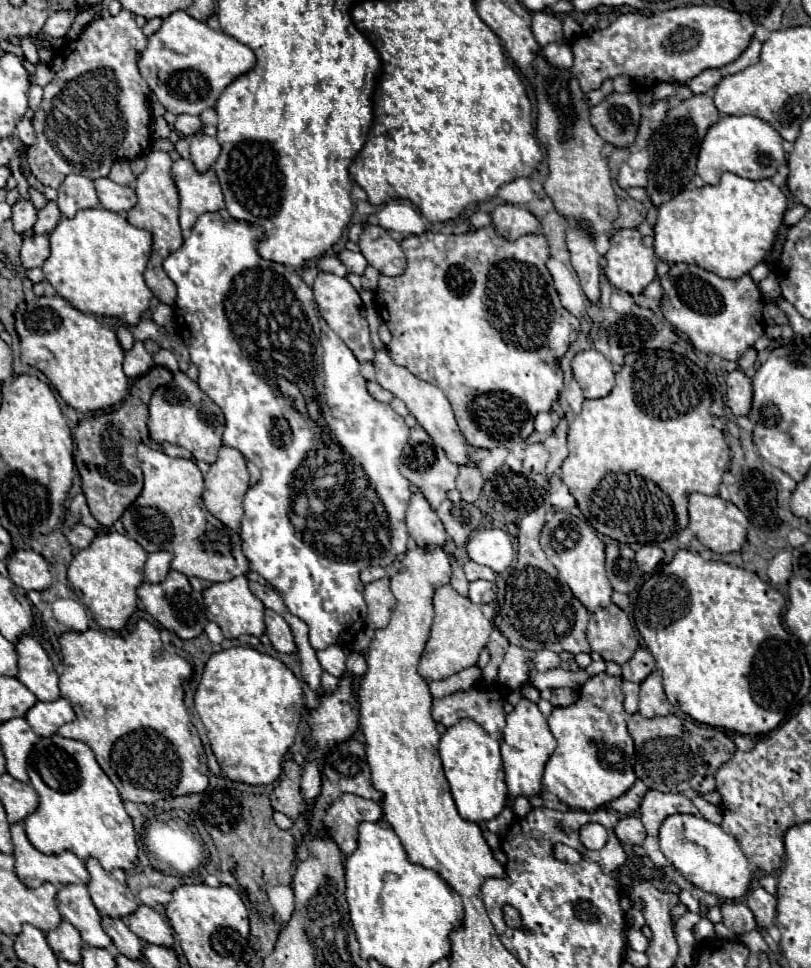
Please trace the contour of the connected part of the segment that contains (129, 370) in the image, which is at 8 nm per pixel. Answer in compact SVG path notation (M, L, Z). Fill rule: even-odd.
M135 342L133 348L129 352L125 352L125 360L123 360L123 372L127 378L139 378L143 376L151 366L153 366L153 358L151 354L143 348L143 342Z

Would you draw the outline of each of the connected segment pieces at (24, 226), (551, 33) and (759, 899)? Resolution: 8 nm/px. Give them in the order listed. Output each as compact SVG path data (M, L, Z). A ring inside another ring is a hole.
M19 198L15 204L13 204L13 228L23 234L25 230L33 228L35 226L35 220L37 220L37 210L35 206L31 204L31 200L25 200L25 198Z
M533 12L533 24L531 30L535 34L535 40L541 46L547 46L551 42L563 40L563 28L561 20L549 12Z
M753 888L747 894L747 906L751 908L755 922L757 922L757 930L769 930L775 922L775 904L777 898L769 892L765 892L763 888Z

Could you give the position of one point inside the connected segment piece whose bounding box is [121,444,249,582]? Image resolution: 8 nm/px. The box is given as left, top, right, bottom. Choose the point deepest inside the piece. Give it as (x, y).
(168, 515)

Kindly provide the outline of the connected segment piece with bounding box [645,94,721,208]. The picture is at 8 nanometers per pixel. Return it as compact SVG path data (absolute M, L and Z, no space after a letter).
M697 94L689 100L683 100L683 102L675 104L673 108L669 108L665 120L653 132L651 144L647 146L651 166L647 170L649 184L647 184L645 190L649 194L651 206L659 208L661 204L673 200L679 192L683 192L691 184L691 178L695 176L699 146L701 146L709 126L713 126L719 118L721 116L719 116L713 100L711 100L711 94Z

